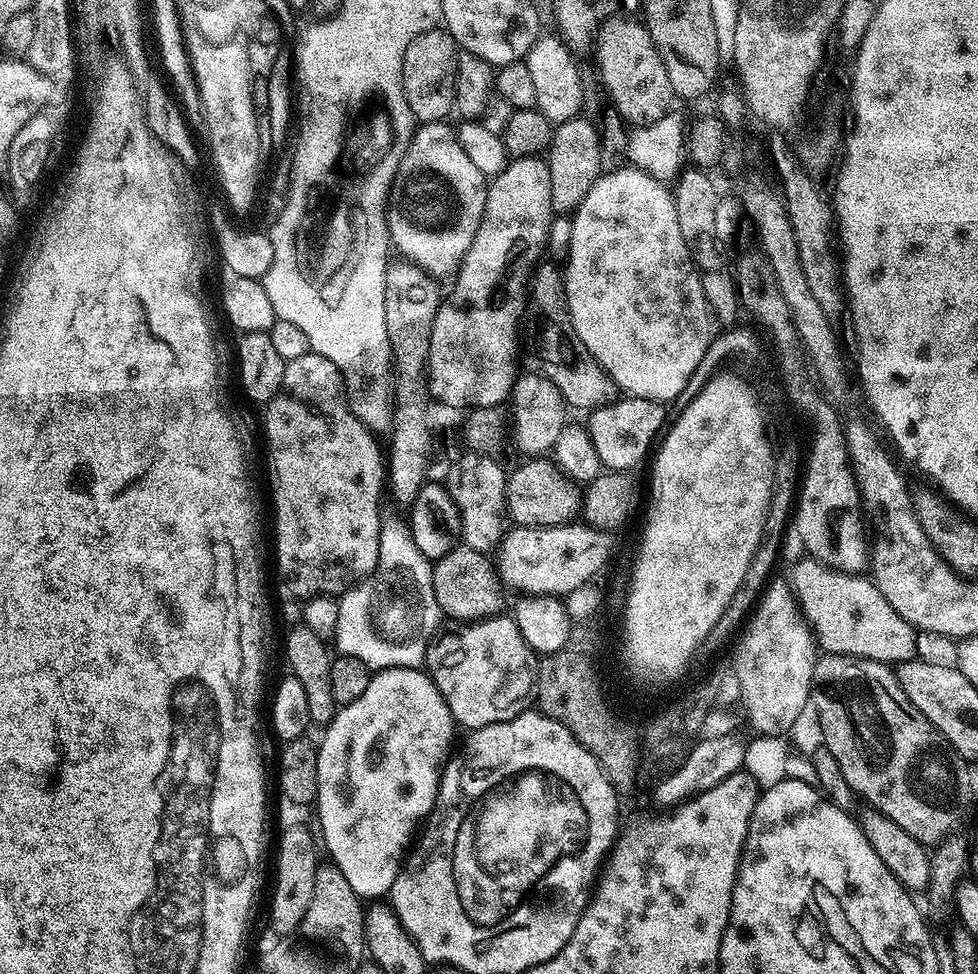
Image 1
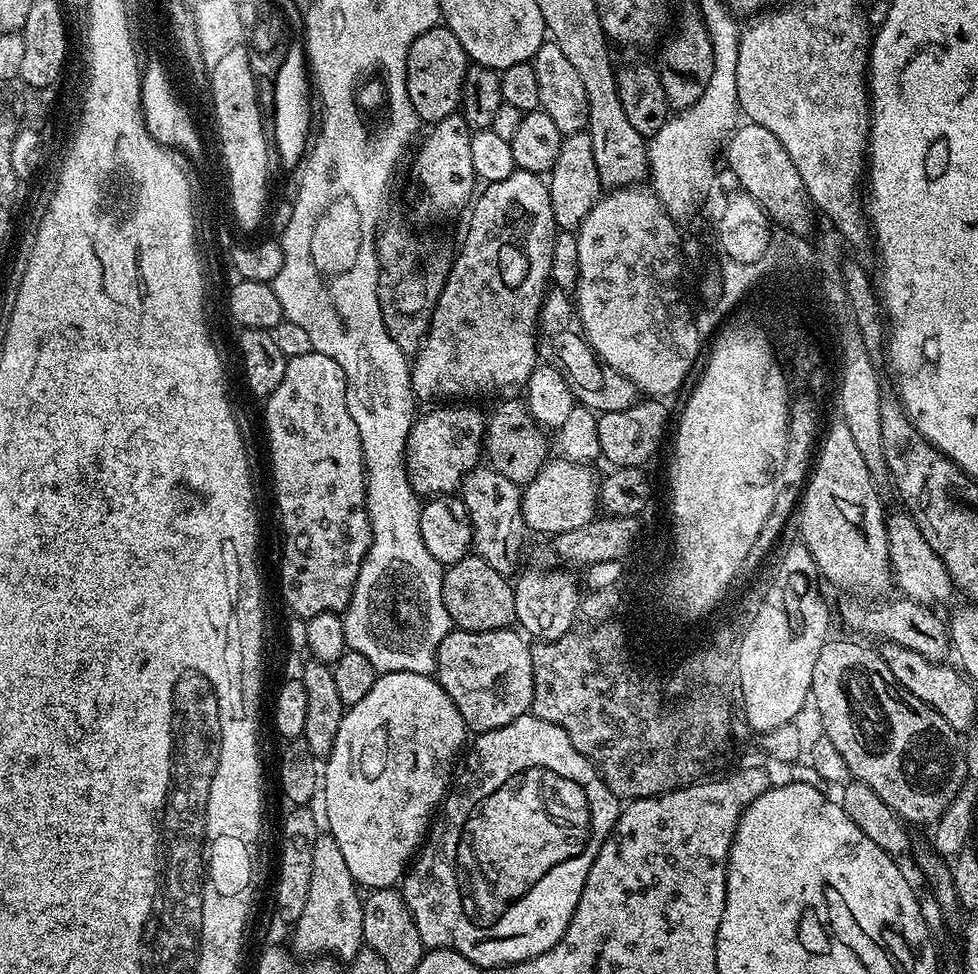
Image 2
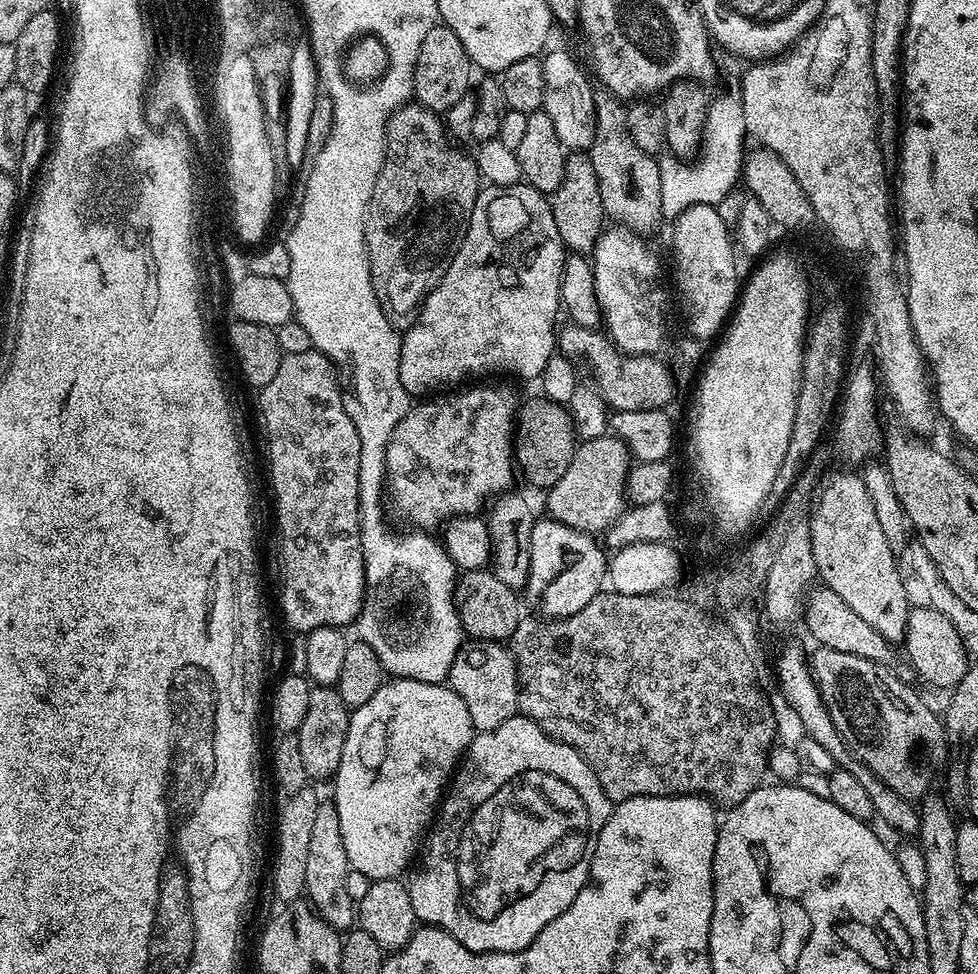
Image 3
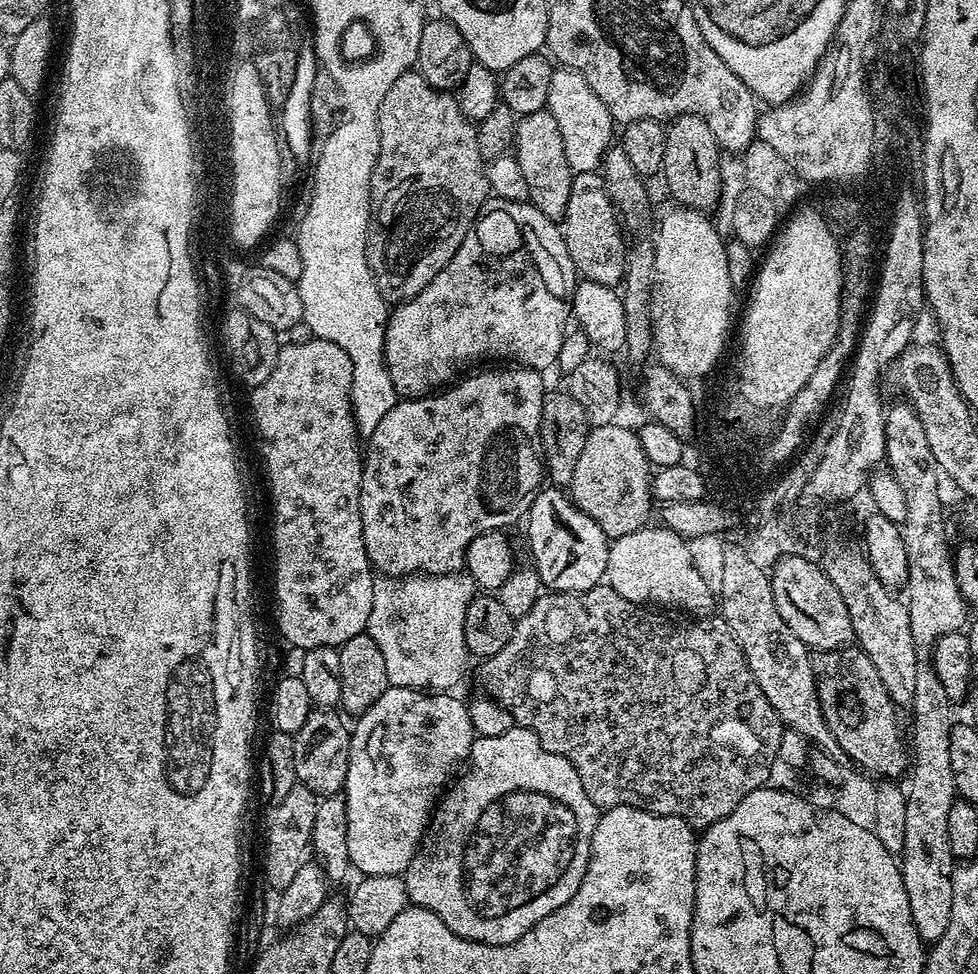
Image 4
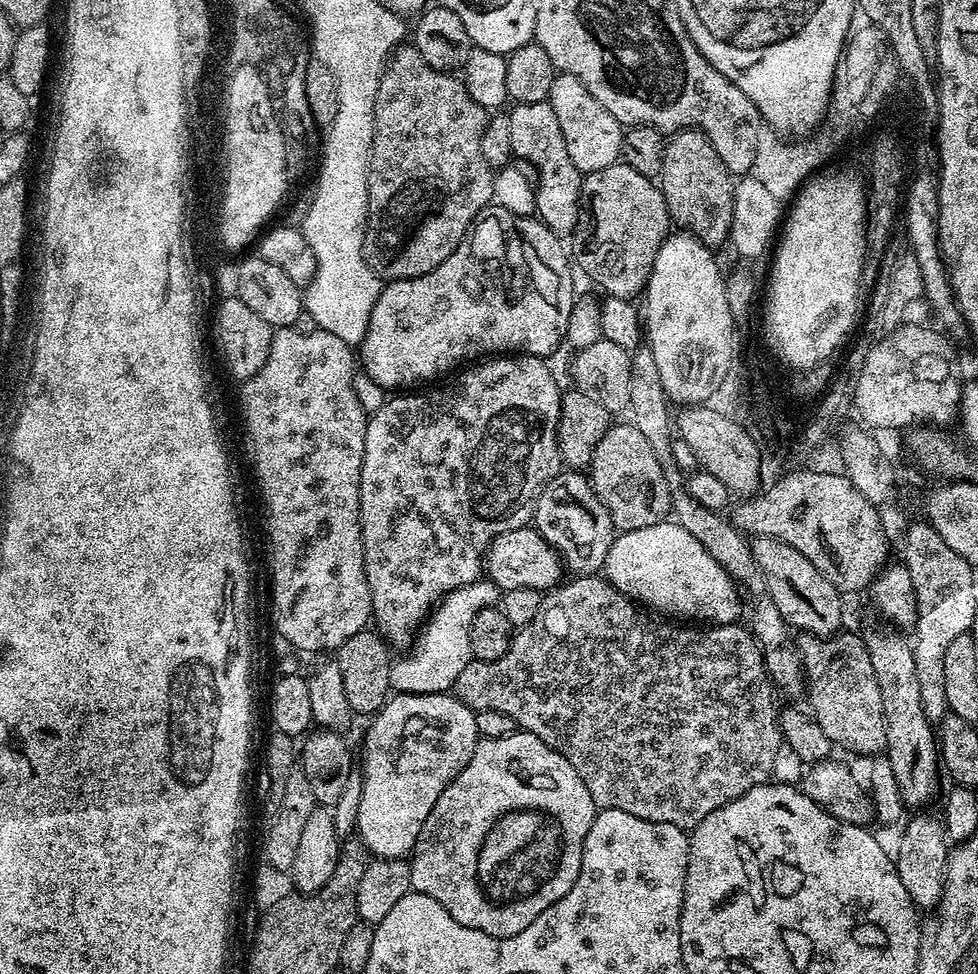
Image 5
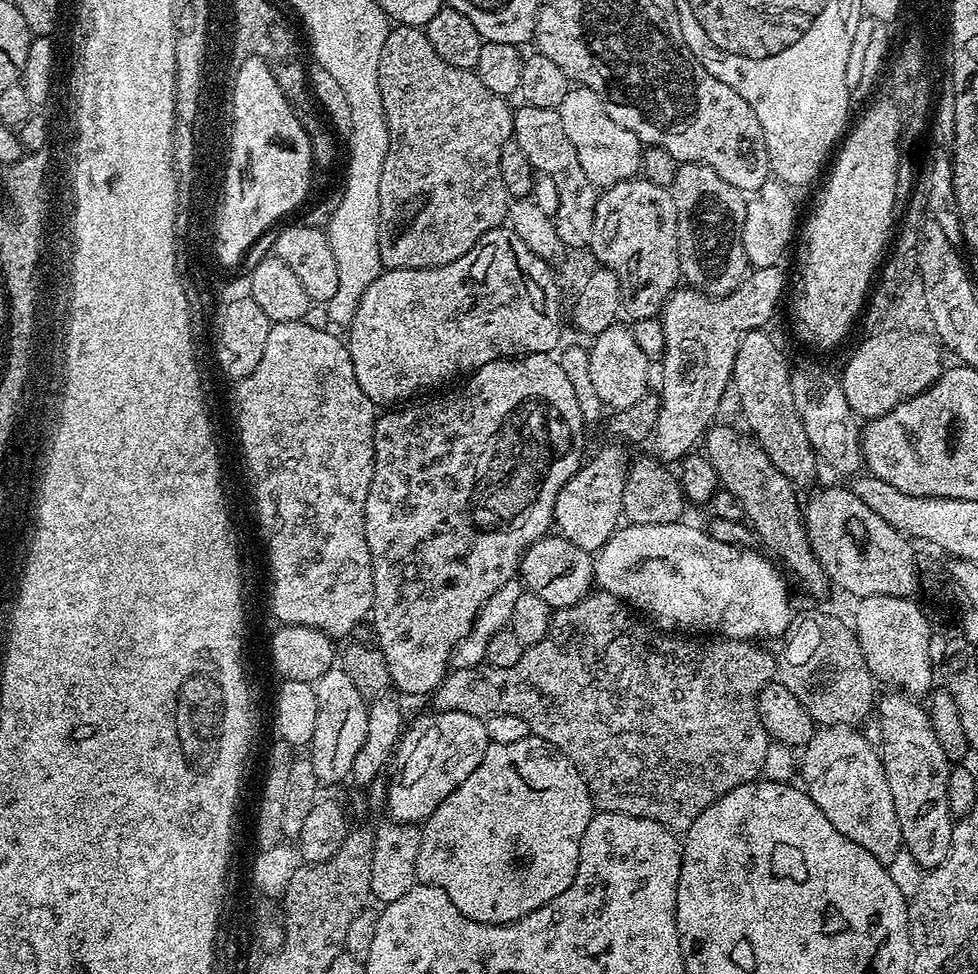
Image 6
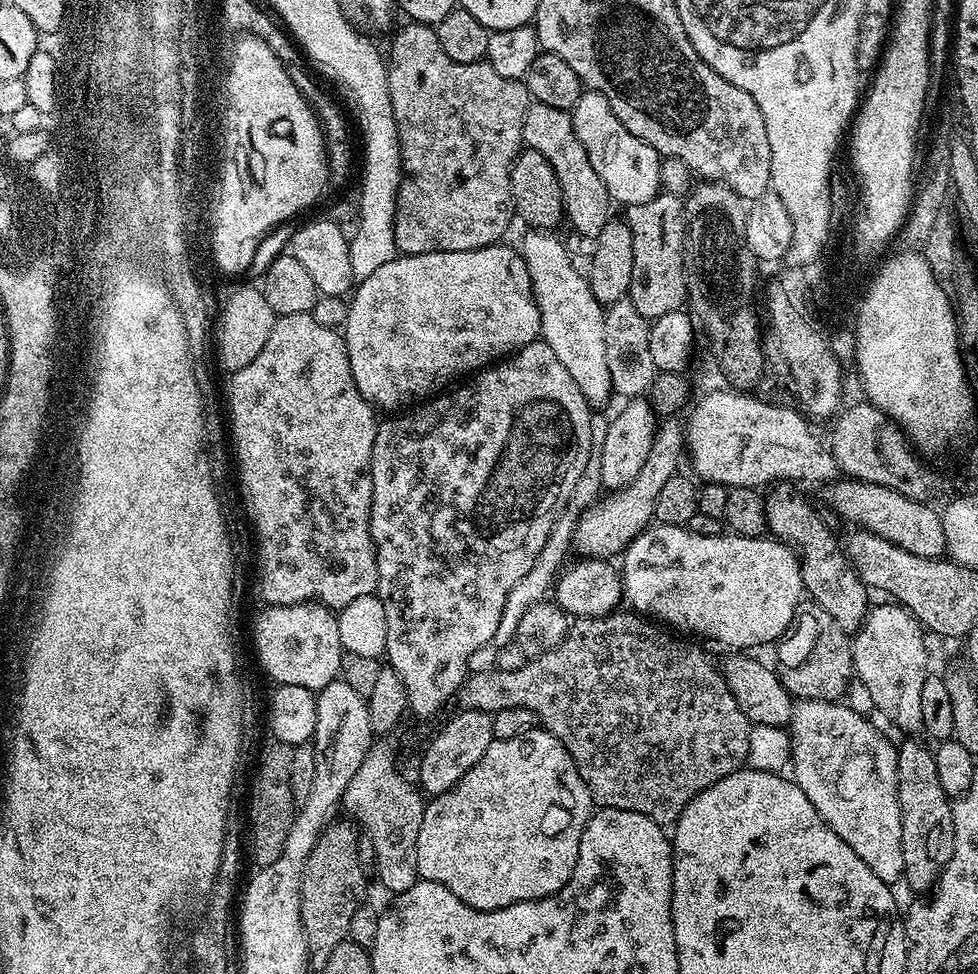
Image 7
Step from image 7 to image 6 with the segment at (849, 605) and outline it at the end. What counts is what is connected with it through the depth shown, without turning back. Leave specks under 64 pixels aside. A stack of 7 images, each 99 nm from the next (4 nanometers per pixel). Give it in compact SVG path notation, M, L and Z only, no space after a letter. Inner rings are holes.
M716 422L703 437L702 452L708 457L714 470L718 470L723 491L734 494L734 498L742 502L747 523L756 533L757 541L761 545L764 543L763 547L785 569L788 567L810 591L824 592L830 588L830 581L824 575L824 567L820 565L810 546L810 538L804 525L802 500L796 497L798 488L774 466L756 440L748 434L743 436L738 429L731 428L728 424Z

